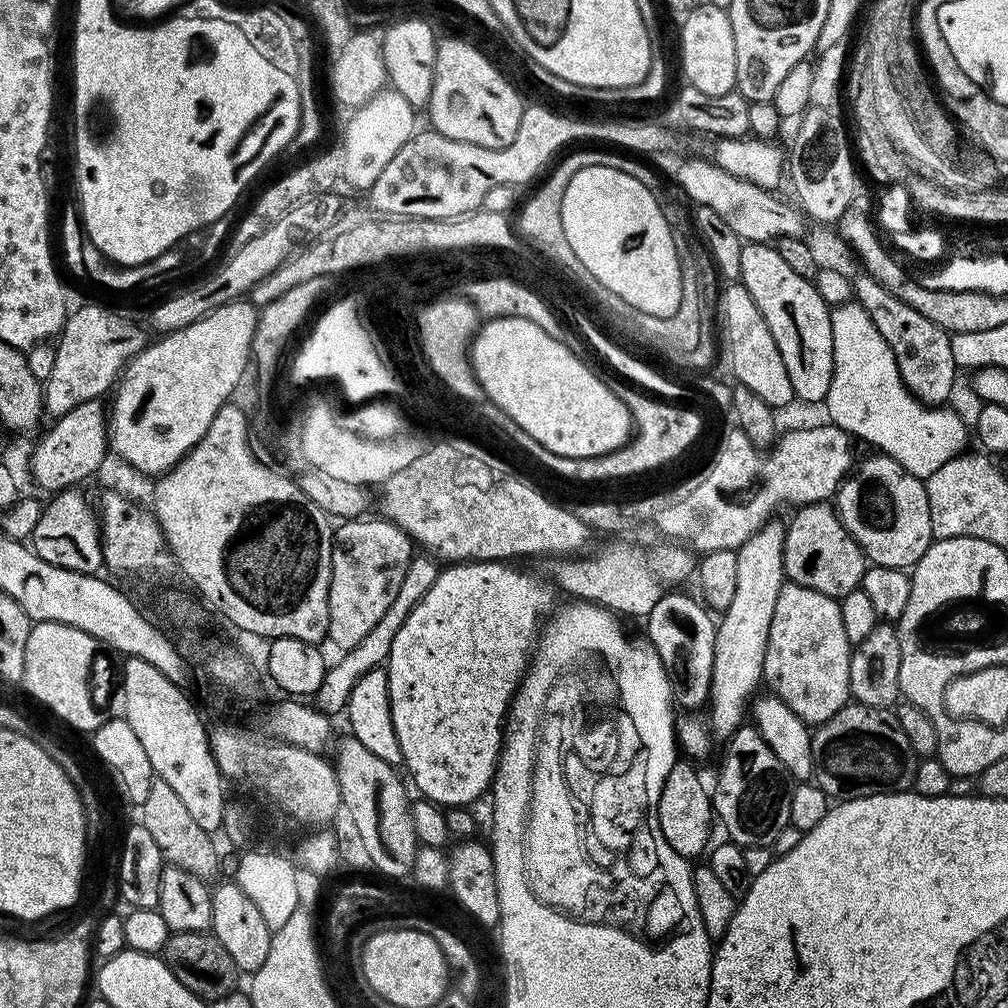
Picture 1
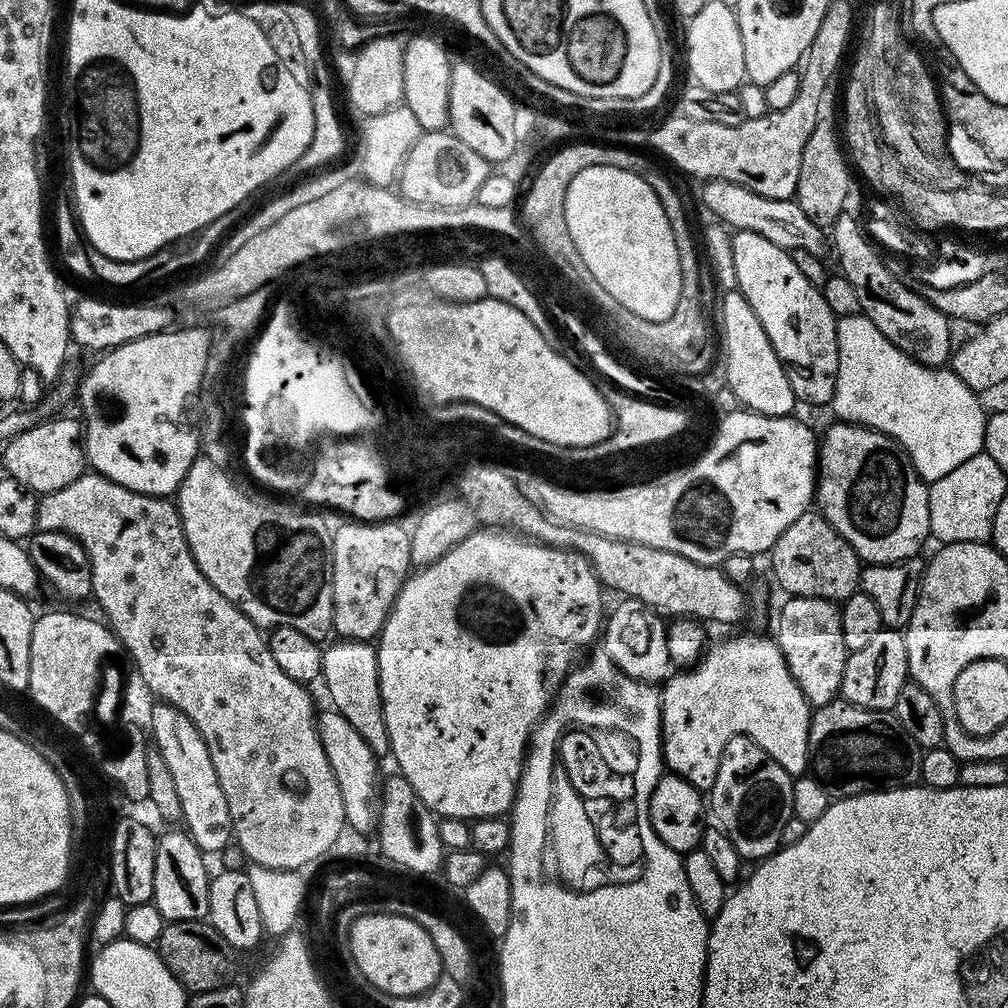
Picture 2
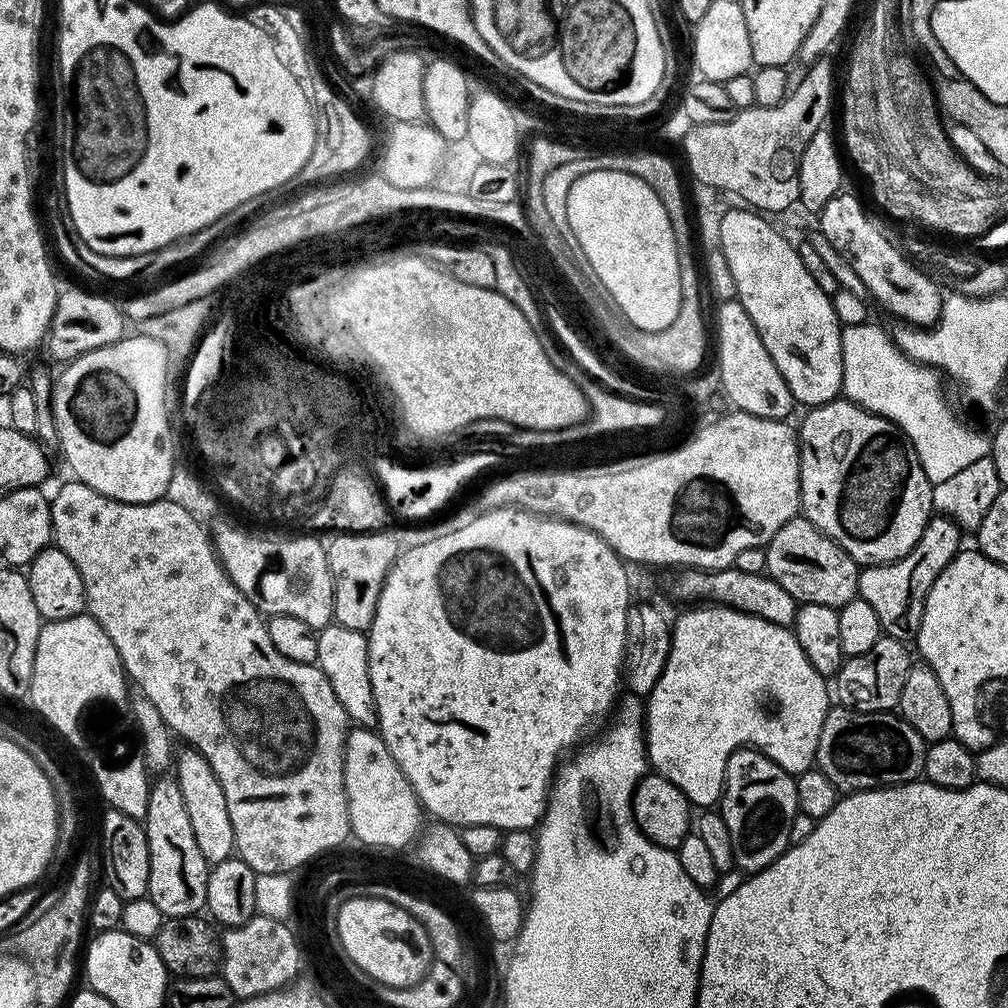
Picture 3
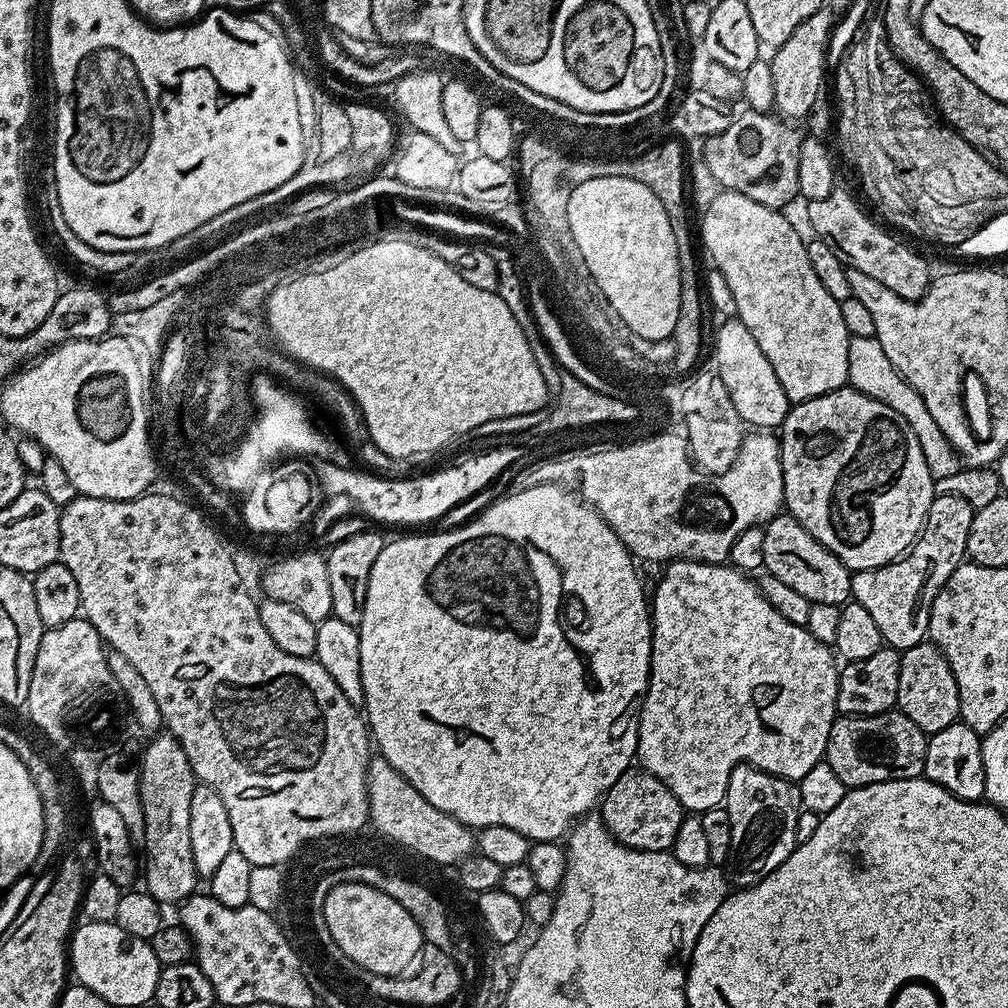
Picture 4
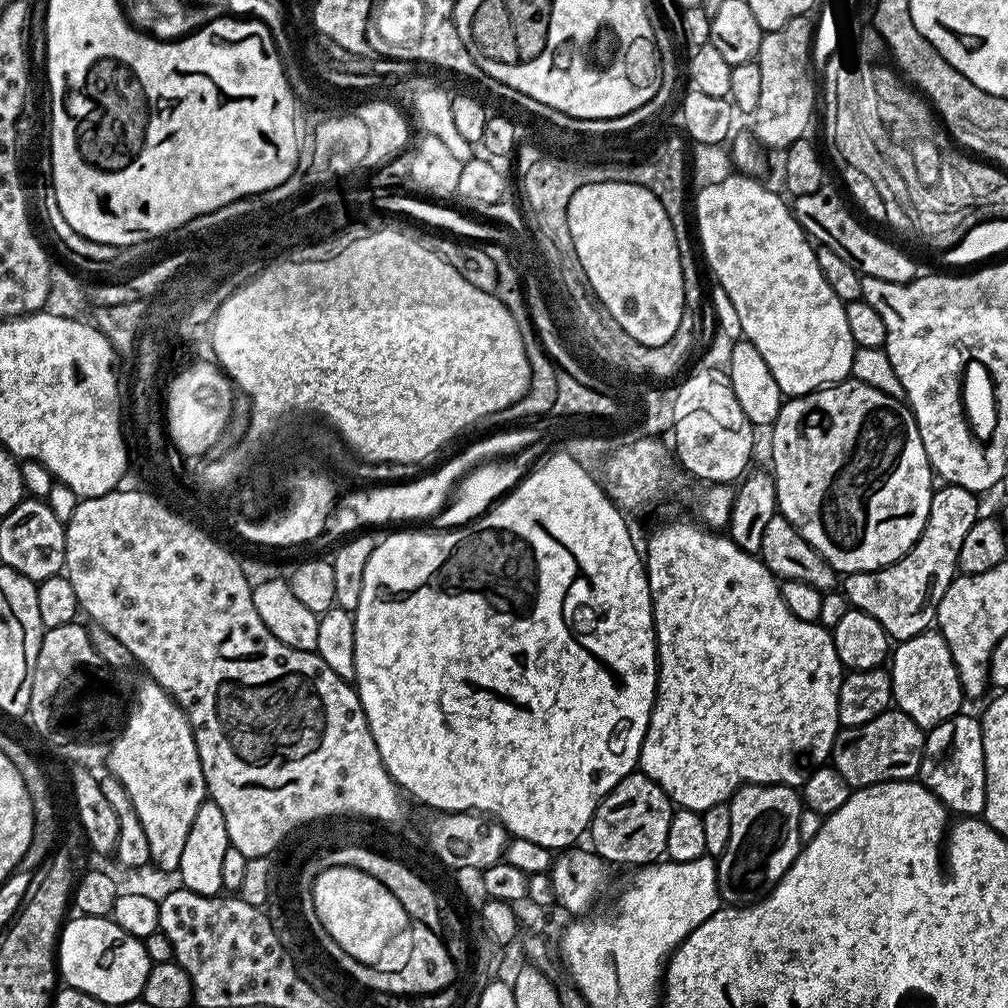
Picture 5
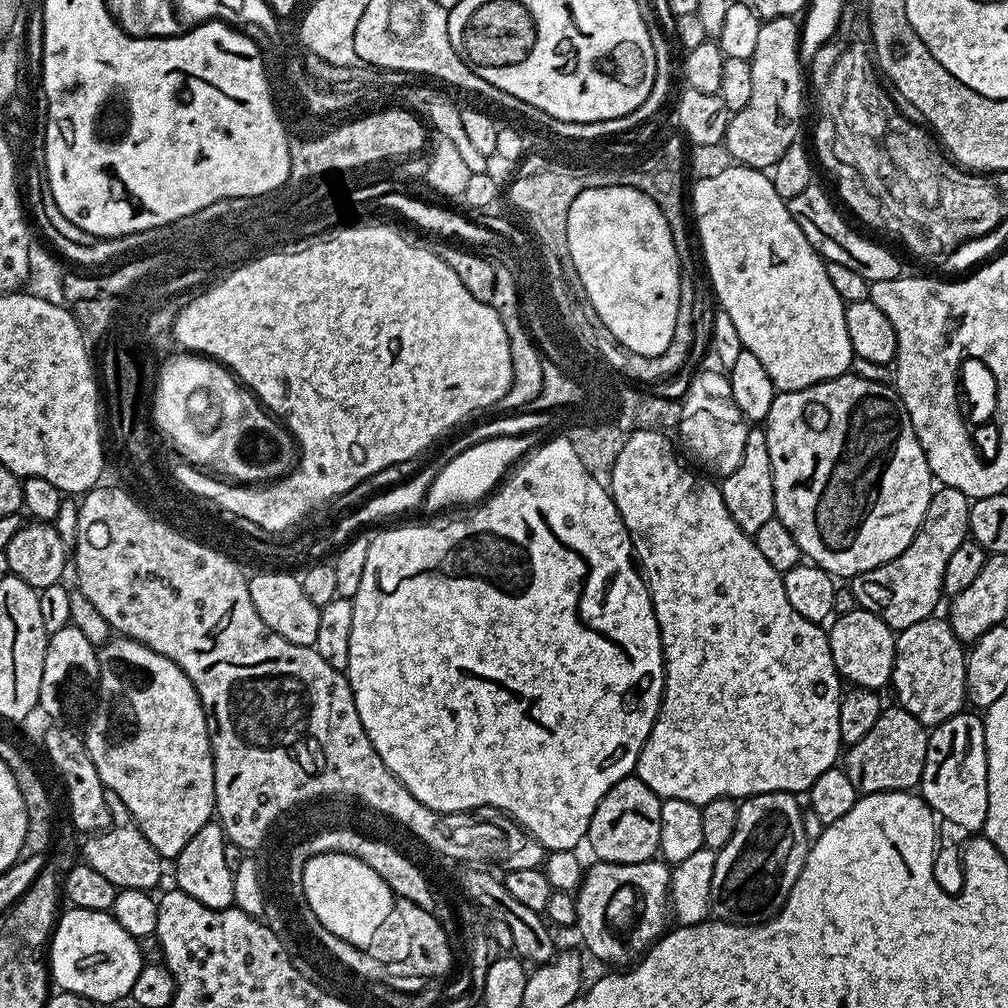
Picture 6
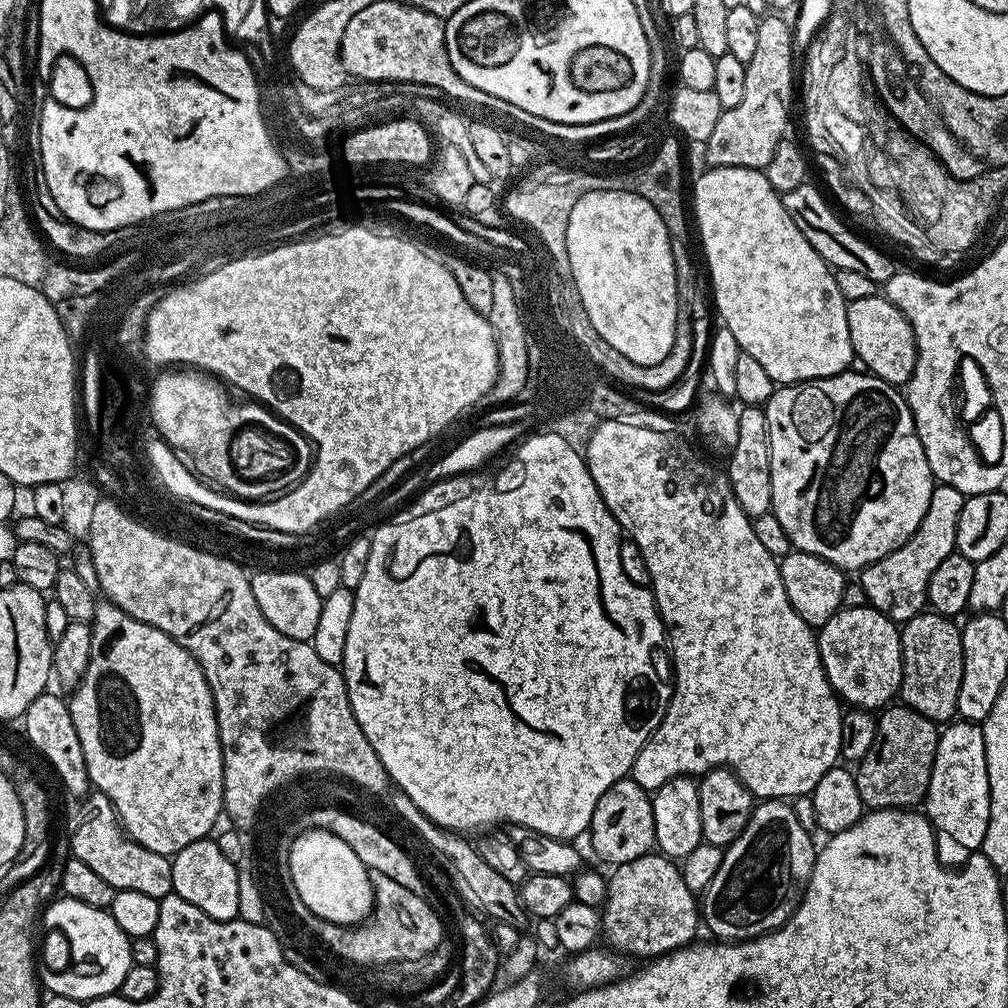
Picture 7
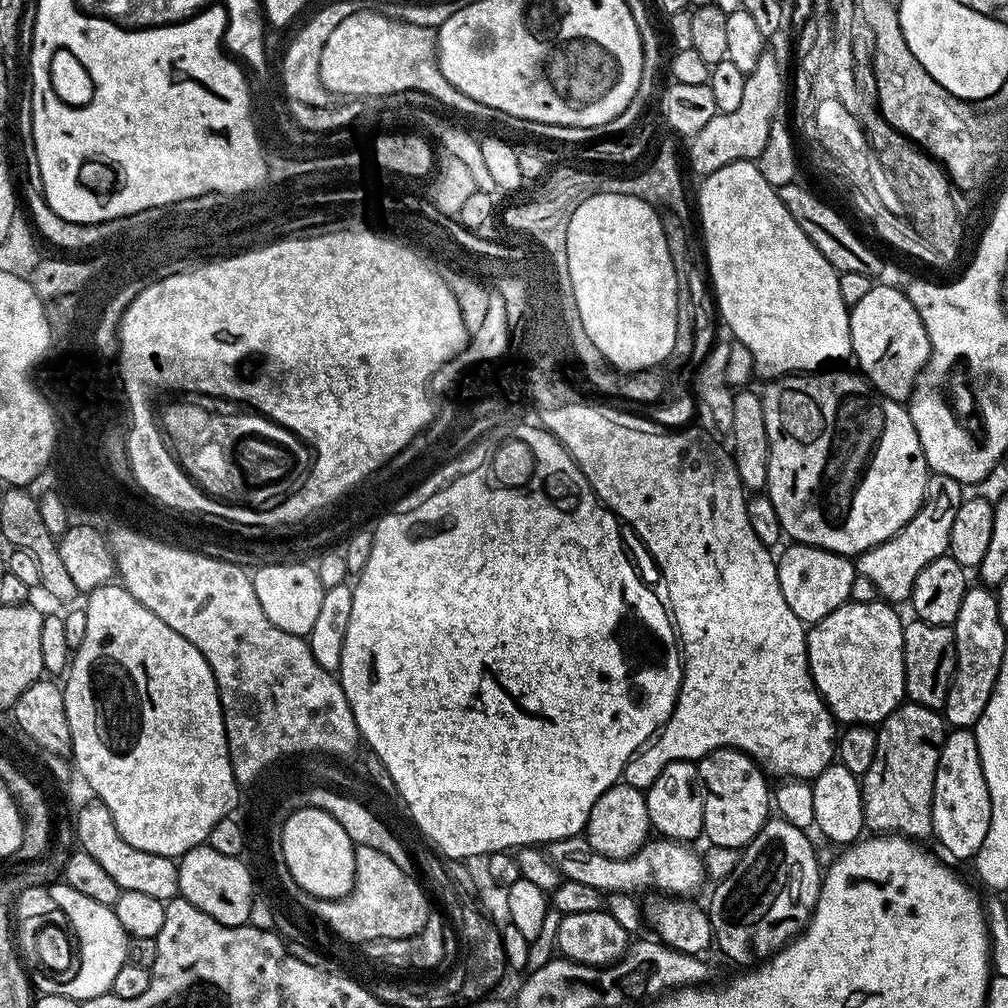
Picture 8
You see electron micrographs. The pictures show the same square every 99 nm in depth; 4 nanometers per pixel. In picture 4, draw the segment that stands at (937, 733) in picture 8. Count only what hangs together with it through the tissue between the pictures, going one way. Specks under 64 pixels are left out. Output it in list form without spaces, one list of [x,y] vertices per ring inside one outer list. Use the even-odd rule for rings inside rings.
[[[898,710],[874,714],[873,716],[845,716],[837,715],[836,721],[830,726],[830,738],[824,751],[826,763],[838,778],[842,778],[845,789],[861,788],[878,782],[890,782],[891,780],[915,780],[923,773],[924,759],[926,758],[926,746],[928,736],[906,714]]]

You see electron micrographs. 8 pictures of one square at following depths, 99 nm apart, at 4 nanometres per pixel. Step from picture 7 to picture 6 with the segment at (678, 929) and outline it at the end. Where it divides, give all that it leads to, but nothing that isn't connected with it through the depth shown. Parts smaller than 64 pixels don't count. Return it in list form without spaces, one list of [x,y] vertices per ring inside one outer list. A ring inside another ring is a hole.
[[[660,858],[629,864],[605,860],[596,860],[592,862],[592,865],[588,864],[579,888],[574,892],[576,901],[574,928],[575,931],[580,931],[580,940],[584,943],[583,951],[604,964],[612,964],[608,966],[628,966],[639,961],[640,957],[664,935],[669,927],[671,887],[672,868]]]

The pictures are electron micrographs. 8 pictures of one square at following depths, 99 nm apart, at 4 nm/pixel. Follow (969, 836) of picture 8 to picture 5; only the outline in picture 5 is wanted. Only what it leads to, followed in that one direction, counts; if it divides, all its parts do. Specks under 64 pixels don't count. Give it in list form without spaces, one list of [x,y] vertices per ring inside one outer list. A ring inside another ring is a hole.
[[[964,715],[951,716],[946,722],[927,729],[918,780],[942,801],[949,813],[976,818],[983,813],[986,802],[984,747],[980,720]]]

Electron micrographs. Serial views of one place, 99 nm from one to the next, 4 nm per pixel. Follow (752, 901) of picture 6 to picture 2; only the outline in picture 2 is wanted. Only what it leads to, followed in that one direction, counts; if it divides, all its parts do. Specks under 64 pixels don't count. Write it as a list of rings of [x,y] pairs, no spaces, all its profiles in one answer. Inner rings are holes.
[[[735,736],[726,742],[714,786],[710,789],[710,812],[716,815],[715,823],[720,831],[734,842],[745,861],[759,862],[781,847],[782,830],[786,830],[786,822],[793,816],[793,779],[749,736]]]

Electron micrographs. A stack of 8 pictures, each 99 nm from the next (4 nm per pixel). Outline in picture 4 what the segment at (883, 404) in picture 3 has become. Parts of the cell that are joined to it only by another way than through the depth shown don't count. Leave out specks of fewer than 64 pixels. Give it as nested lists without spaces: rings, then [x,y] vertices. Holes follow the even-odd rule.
[[[875,336],[870,338],[851,337],[848,341],[848,384],[855,388],[857,392],[866,394],[878,402],[886,402],[890,410],[898,410],[906,422],[910,422],[910,430],[914,430],[914,435],[918,438],[918,446],[922,446],[922,454],[926,454],[926,466],[930,466],[933,477],[949,476],[959,472],[962,464],[954,455],[948,443],[944,441],[942,430],[938,430],[938,422],[930,418],[930,410],[926,410],[926,402],[894,370],[890,358],[886,358],[886,350],[882,350],[882,342],[878,342]]]

